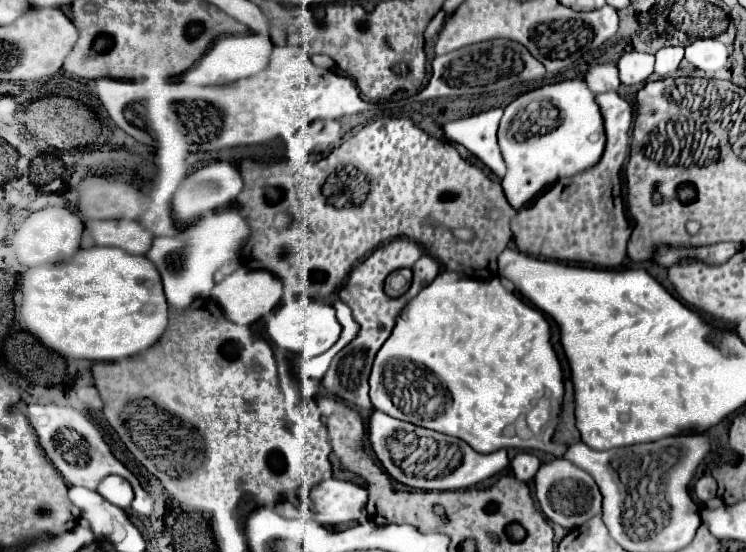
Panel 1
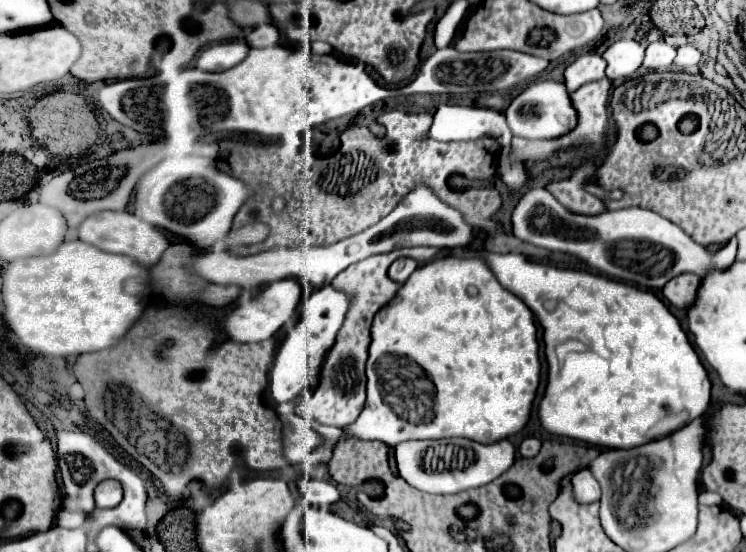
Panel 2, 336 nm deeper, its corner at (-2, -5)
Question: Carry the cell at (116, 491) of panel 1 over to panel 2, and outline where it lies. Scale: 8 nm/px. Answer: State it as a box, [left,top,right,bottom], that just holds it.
[94,481,122,507]

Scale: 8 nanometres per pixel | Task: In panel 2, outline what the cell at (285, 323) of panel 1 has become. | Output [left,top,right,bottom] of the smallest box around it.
[224,279,300,343]

